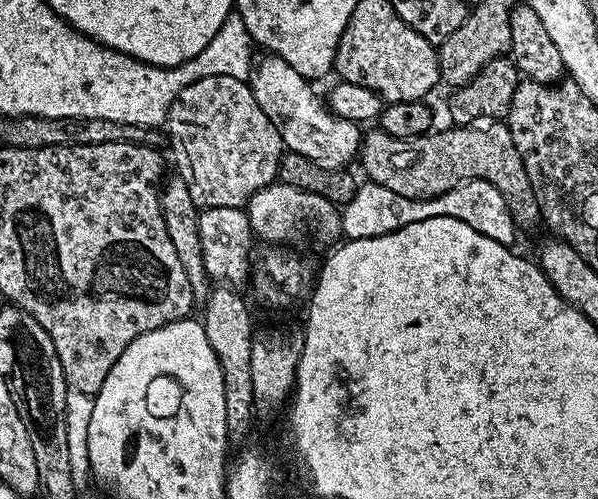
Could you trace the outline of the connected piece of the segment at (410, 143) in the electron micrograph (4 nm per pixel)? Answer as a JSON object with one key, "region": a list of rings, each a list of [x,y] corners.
{"region":[[[492,120],[487,124],[473,124],[471,126],[453,126],[448,131],[429,132],[421,138],[395,138],[379,128],[363,135],[358,162],[364,165],[367,181],[376,182],[378,185],[388,188],[401,196],[426,199],[440,197],[450,191],[460,182],[469,181],[472,178],[489,181],[498,188],[505,197],[510,216],[521,231],[532,230],[541,225],[540,209],[538,208],[538,196],[534,196],[534,188],[530,184],[530,176],[526,176],[526,164],[522,164],[522,156],[518,148],[514,148],[514,136],[510,136],[507,125],[500,120]]]}

